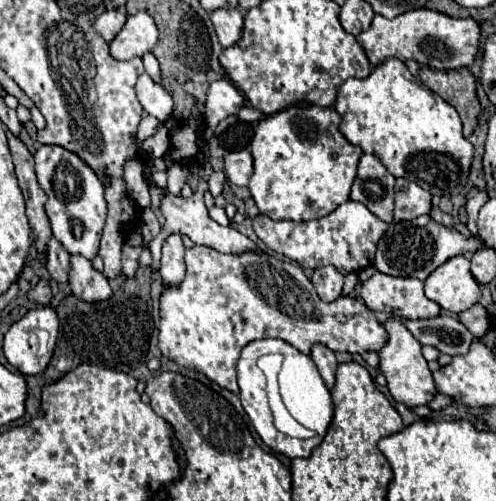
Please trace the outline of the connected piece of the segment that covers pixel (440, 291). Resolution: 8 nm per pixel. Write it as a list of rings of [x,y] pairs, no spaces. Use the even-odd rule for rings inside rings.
[[[454,256],[438,266],[426,278],[424,292],[426,298],[452,314],[460,314],[480,300],[478,282],[470,274],[470,260],[464,256]]]

